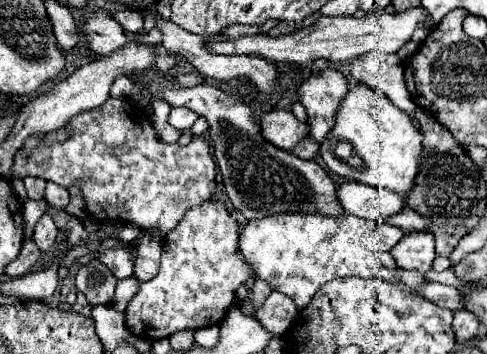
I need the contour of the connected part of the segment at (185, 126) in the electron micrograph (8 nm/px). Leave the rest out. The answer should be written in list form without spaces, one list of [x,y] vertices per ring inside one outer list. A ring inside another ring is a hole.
[[[184,107],[170,109],[170,125],[180,129],[180,131],[188,131],[196,119],[198,119],[198,115],[190,109],[184,109]]]

